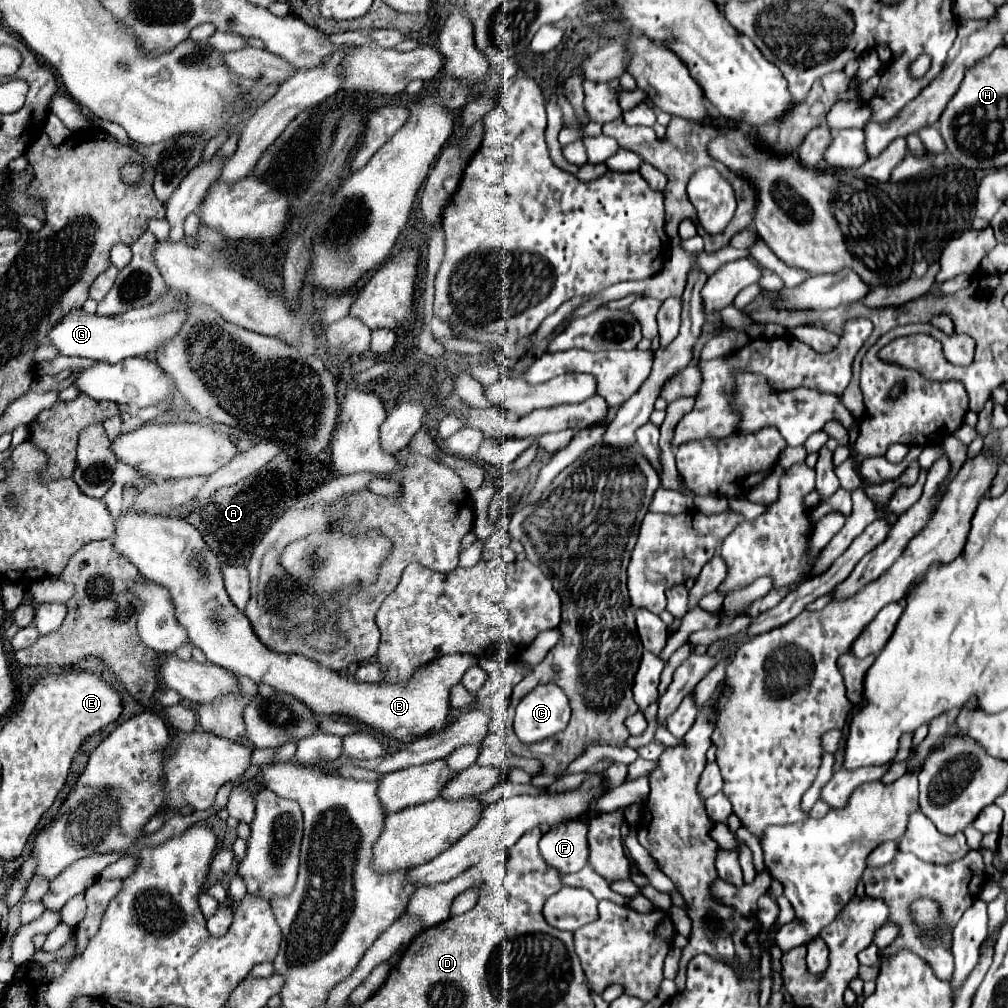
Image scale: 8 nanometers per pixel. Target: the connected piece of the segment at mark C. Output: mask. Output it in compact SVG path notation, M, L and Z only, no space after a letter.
M556 684L536 686L516 707L513 728L524 744L562 732L570 720L570 704Z

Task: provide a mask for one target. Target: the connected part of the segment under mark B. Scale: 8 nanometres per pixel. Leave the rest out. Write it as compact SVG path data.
M124 510L116 518L112 542L114 550L130 560L146 580L170 592L178 624L188 630L192 646L200 648L210 664L246 676L256 684L268 684L278 692L286 692L300 702L306 702L306 706L318 714L348 714L358 722L382 730L398 742L408 744L424 734L442 730L448 724L450 688L462 680L468 668L478 664L476 656L452 654L428 662L404 682L358 682L354 676L342 676L306 656L276 654L268 650L256 638L244 612L230 602L218 558L212 554L202 534L186 520L166 514Z

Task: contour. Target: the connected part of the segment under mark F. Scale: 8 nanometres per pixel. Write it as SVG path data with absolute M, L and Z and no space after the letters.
M576 820L554 826L540 838L538 848L544 862L560 876L574 874L588 862L586 824Z

